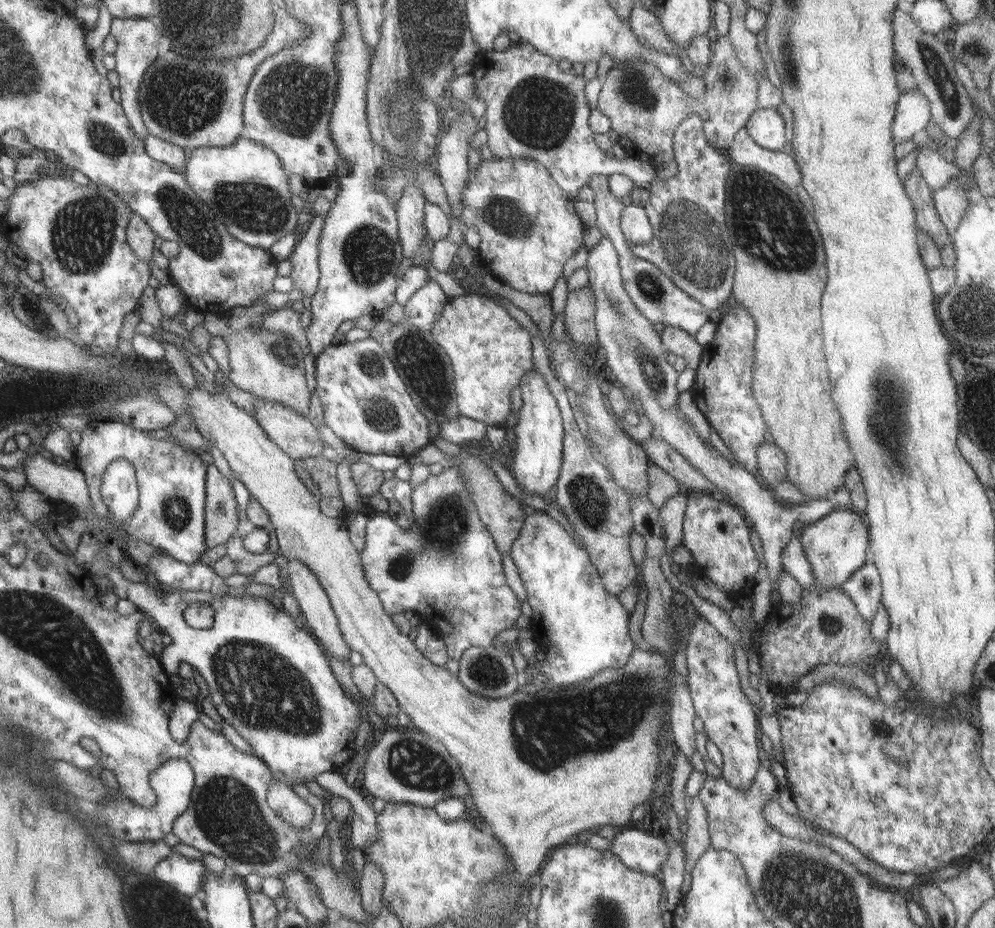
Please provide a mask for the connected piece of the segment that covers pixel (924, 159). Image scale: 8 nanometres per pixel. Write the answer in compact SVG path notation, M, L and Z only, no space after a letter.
M921 148L916 156L916 166L930 188L939 189L946 186L952 177L960 177L964 170L955 164L950 164L934 148Z

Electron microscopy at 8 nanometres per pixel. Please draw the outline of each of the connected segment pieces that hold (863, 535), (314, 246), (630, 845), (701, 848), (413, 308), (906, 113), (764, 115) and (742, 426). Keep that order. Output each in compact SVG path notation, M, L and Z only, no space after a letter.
M838 506L838 510L832 510L828 516L824 516L816 522L806 524L804 532L800 534L800 540L805 555L812 566L812 574L817 586L832 589L838 587L852 575L864 567L866 562L866 548L868 548L868 526L858 516L855 509Z
M316 215L310 224L306 234L298 240L294 252L290 255L292 263L290 277L293 278L295 288L301 289L304 300L301 304L307 304L319 285L319 242L320 233L325 218Z
M626 828L611 840L609 850L631 869L650 876L659 875L671 856L671 848L664 838Z
M697 796L689 800L687 819L683 826L683 831L686 834L686 838L684 838L686 869L690 870L700 856L711 848L706 807Z
M429 277L429 283L405 304L403 320L415 326L418 330L430 331L433 324L441 317L444 305L449 297L434 279Z
M918 88L902 92L892 126L894 144L900 144L924 130L931 121L931 111L929 98L922 95Z
M756 109L750 115L745 129L758 146L777 154L784 153L784 120L776 109Z
M736 303L728 313L721 316L715 337L703 347L695 381L689 390L709 426L718 433L734 459L754 475L760 472L757 452L764 445L767 423L751 387L756 340L756 320L744 306Z

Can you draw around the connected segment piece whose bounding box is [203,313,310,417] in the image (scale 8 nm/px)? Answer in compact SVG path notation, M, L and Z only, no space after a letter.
M205 313L203 324L210 334L222 336L228 345L230 374L232 384L252 394L254 398L279 402L296 414L308 417L310 390L304 376L304 351L301 346L280 332L272 332L256 327L247 327L240 332L233 332L226 325L227 317Z

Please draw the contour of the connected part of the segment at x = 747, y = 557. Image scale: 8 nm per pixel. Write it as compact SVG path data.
M690 492L683 520L679 545L690 551L694 572L700 579L710 581L724 592L740 592L755 586L754 574L759 571L758 554L750 544L750 528L742 512L718 496Z

